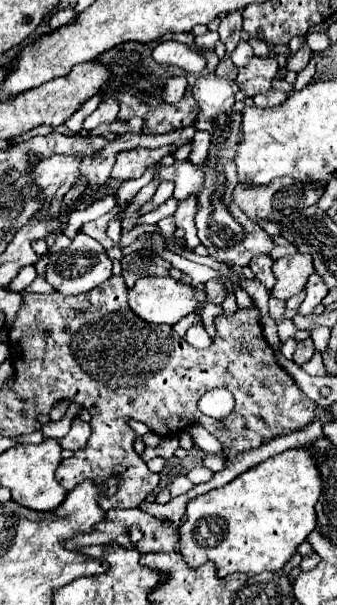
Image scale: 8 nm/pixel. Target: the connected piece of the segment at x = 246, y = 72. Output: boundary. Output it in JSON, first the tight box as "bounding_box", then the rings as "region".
{"bounding_box":[236,56,278,82],"region":[[[254,56],[254,58],[250,58],[250,62],[246,66],[238,68],[236,82],[244,82],[244,80],[250,80],[250,78],[256,78],[256,76],[272,80],[276,70],[278,70],[276,58],[258,58],[258,56]]]}

